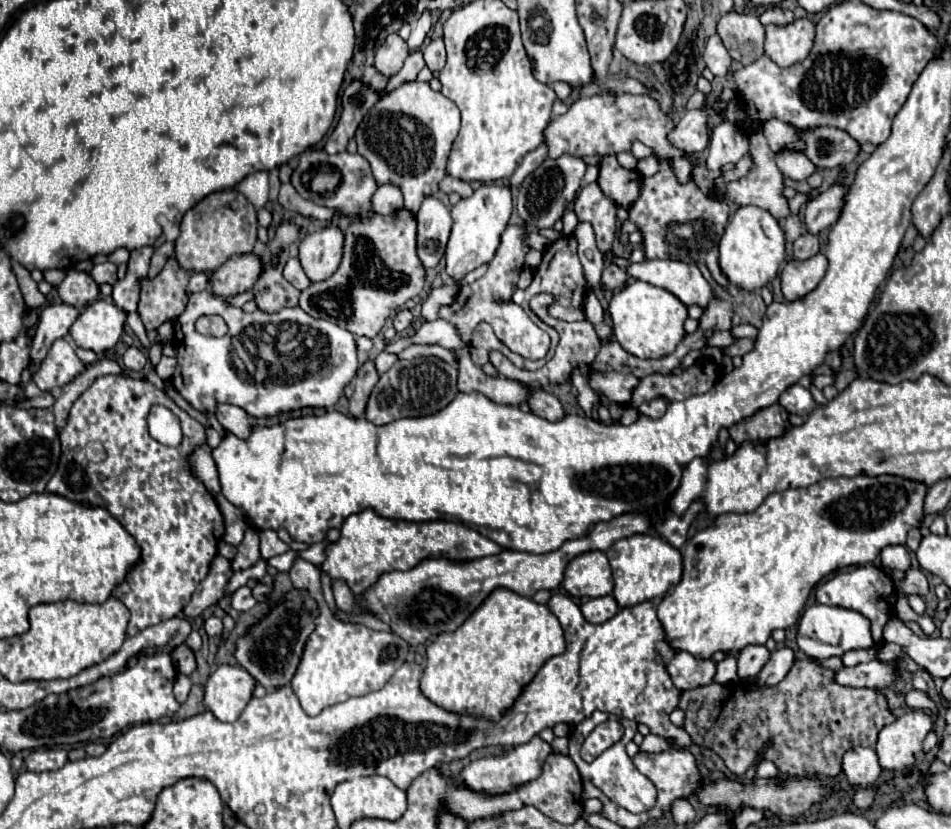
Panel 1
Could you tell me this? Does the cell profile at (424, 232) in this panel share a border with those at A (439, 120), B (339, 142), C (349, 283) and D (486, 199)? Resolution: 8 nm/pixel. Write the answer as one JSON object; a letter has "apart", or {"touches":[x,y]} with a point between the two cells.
{"A":{"touches":[422,202]},"B":"apart","C":{"touches":[415,244]},"D":{"touches":[450,231]}}

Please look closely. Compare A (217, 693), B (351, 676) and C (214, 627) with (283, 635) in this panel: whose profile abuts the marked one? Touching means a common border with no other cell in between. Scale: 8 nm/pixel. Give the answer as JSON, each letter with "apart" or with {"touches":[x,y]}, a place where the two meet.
{"A":{"touches":[249,673]},"B":{"touches":[310,632]},"C":"apart"}

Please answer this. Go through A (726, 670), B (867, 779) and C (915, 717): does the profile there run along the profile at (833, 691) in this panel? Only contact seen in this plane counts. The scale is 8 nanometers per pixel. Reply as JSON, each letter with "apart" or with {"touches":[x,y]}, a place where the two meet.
{"A":{"touches":[725,683]},"B":{"touches":[850,749]},"C":{"touches":[882,728]}}

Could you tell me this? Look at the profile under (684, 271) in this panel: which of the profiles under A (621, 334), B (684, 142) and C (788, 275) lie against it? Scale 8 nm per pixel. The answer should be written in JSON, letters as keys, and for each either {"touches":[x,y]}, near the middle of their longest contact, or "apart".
{"A":{"touches":[663,288]},"B":"apart","C":"apart"}

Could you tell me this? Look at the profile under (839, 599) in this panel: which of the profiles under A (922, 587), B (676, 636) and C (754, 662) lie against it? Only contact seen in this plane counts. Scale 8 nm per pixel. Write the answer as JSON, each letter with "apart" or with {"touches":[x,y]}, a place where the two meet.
{"A":{"touches":[895,587]},"B":{"touches":[860,564]},"C":"apart"}

